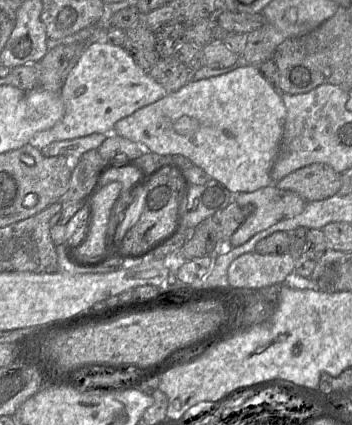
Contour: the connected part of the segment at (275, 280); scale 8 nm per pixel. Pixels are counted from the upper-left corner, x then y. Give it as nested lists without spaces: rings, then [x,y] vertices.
[[[248,252],[242,254],[231,262],[228,267],[229,285],[239,291],[261,290],[270,286],[280,286],[284,283],[291,283],[291,274],[293,273],[298,260],[291,254],[282,255],[261,255],[257,252]]]

